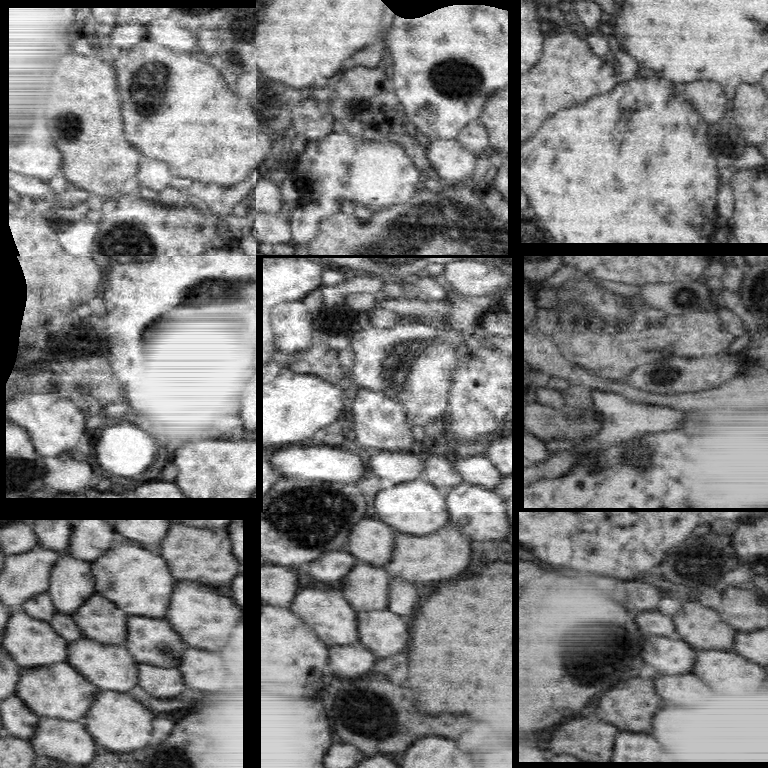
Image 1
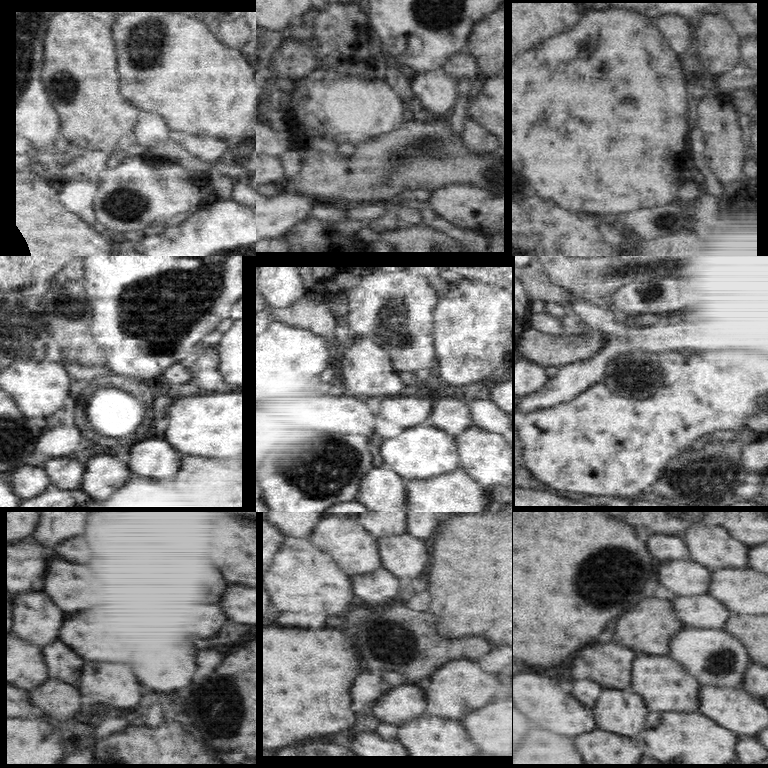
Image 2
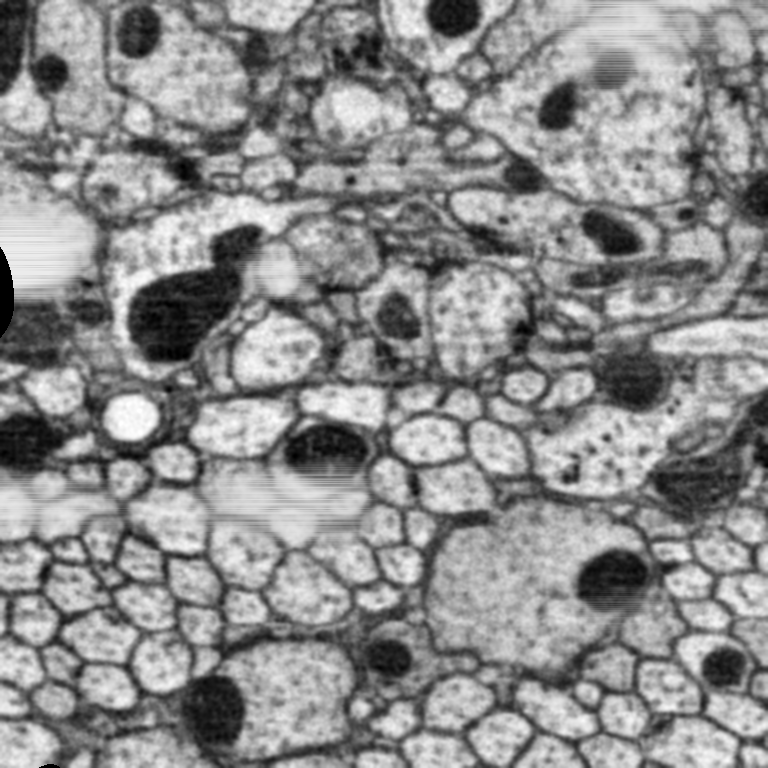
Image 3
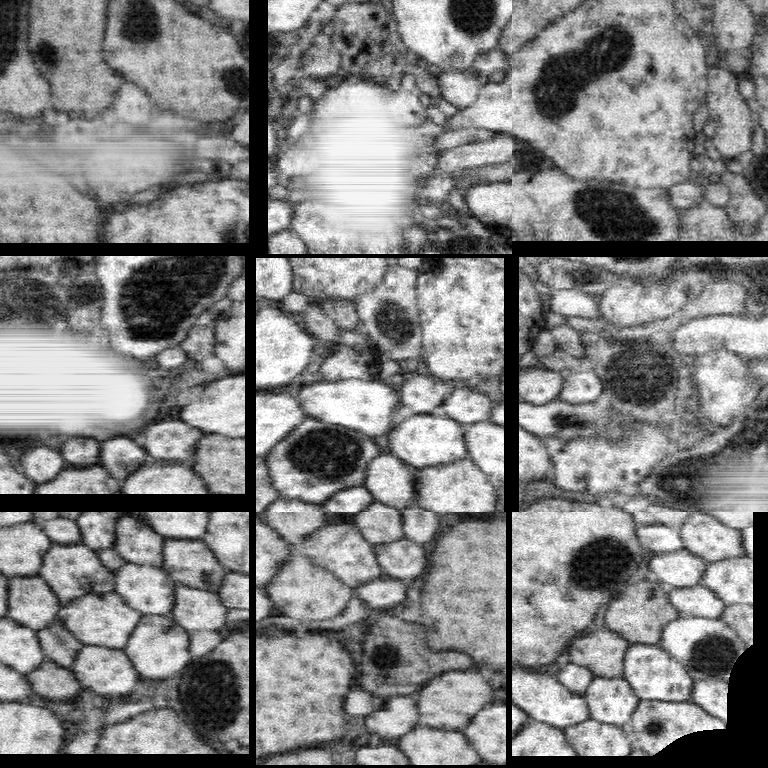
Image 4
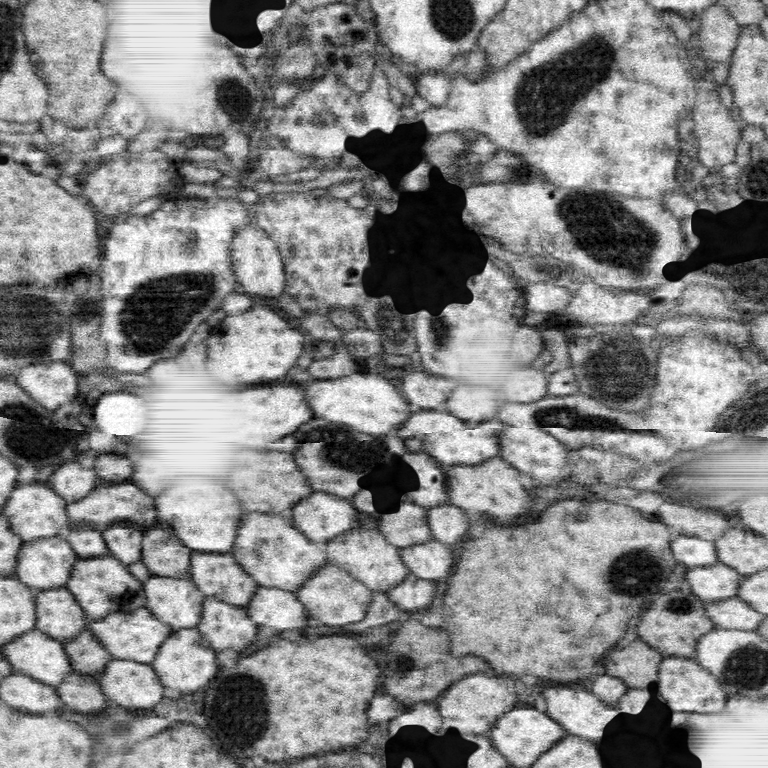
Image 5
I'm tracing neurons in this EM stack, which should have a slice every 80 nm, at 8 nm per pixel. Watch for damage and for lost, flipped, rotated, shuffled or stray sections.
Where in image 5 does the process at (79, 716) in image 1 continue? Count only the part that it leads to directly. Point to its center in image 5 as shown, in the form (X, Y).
(137, 636)

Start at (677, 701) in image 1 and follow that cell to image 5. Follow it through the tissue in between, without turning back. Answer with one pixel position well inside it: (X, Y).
(735, 614)

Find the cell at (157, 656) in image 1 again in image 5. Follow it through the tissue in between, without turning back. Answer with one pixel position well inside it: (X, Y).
(218, 574)

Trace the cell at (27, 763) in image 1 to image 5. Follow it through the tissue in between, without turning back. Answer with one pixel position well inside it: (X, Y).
(81, 693)

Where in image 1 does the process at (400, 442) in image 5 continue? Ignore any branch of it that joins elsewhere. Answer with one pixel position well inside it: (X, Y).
(301, 518)

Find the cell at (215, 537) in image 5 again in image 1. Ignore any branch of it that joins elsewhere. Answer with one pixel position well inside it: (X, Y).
(140, 580)

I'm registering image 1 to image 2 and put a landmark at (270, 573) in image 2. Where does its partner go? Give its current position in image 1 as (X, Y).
(236, 648)

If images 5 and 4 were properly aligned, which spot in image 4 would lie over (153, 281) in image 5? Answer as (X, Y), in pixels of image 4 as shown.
(156, 263)

